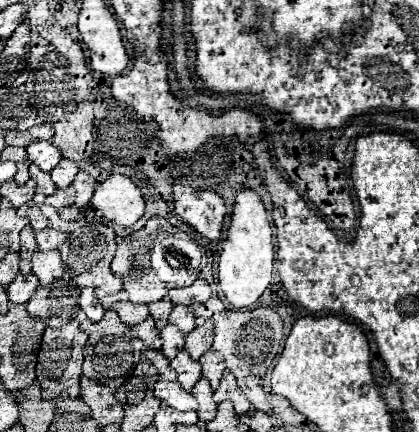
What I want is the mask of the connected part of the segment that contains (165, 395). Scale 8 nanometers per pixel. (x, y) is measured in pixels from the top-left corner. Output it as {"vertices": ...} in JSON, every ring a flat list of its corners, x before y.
{"vertices":[[156,382,154,386,154,396,164,404,174,410,196,410,196,398,182,390,178,382]]}

